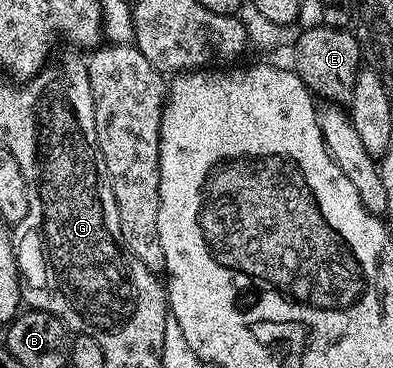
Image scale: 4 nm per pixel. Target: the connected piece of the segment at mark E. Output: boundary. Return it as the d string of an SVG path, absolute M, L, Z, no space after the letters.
M316 23L312 29L301 32L294 38L294 72L299 74L316 98L335 102L336 105L350 106L353 87L361 68L358 43L350 29L338 29Z

